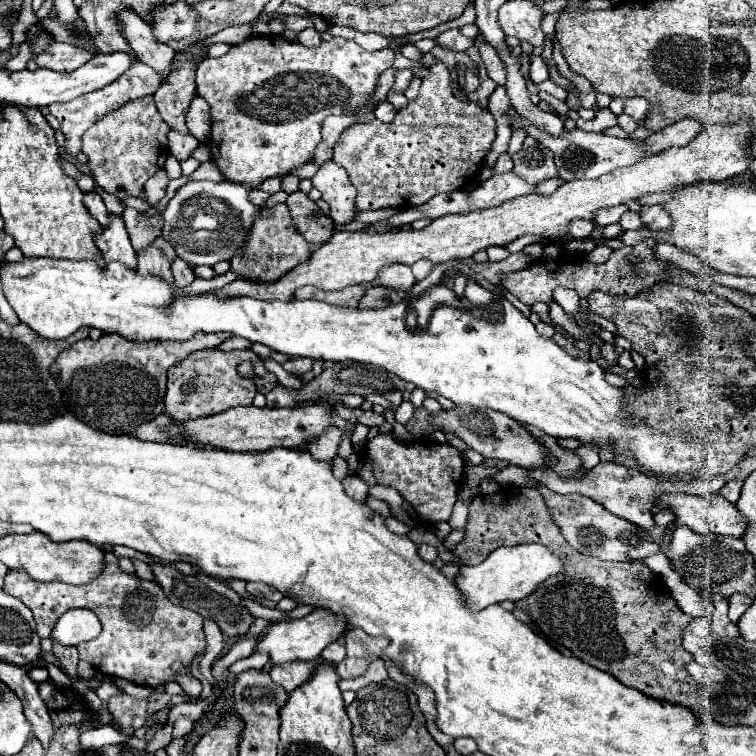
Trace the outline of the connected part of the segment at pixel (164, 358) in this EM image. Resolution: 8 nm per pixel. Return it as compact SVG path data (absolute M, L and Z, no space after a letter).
M199 333L187 341L131 341L123 335L101 335L99 341L77 341L49 367L57 381L63 403L79 421L113 435L135 435L135 429L163 413L167 369L189 353L219 347L231 335Z

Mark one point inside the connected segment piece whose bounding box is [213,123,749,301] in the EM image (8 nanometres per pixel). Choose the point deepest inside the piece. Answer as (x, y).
(719, 153)

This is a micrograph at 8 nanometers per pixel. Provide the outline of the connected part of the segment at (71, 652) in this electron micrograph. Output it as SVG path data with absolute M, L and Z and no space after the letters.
M53 641L53 653L59 657L59 661L65 665L67 675L77 675L77 647L73 645L61 645Z

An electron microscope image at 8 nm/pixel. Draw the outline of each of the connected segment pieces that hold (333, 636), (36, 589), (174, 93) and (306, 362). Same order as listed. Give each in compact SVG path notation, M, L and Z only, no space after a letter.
M315 609L311 611L307 617L303 619L295 619L295 621L281 621L281 623L275 623L267 629L267 635L259 641L257 645L257 651L267 651L271 655L271 663L277 665L277 663L287 663L287 661L313 661L313 659L319 659L321 651L337 641L343 631L347 629L347 619L345 615L337 615L337 613L331 613L329 609Z
M107 565L105 571L89 585L65 585L65 583L41 583L31 579L25 571L9 571L5 575L5 591L21 599L35 617L37 633L41 639L51 635L55 621L73 607L87 607L103 623L103 631L97 639L79 645L79 659L87 661L93 669L105 675L113 675L143 687L157 687L175 681L177 675L171 669L173 661L181 661L185 667L205 651L203 617L185 607L173 605L153 581L143 581L137 575L127 575L119 565Z
M197 45L189 51L177 53L175 55L175 61L179 63L177 71L173 71L171 77L153 95L163 121L171 129L175 129L183 135L191 135L191 131L187 129L185 115L187 115L191 99L195 95L195 69L197 69L197 63L193 63L193 59L197 59L197 55L203 55L205 51L207 51L205 45Z
M292 358L282 364L282 367L290 374L300 375L312 370L313 359L309 358Z

